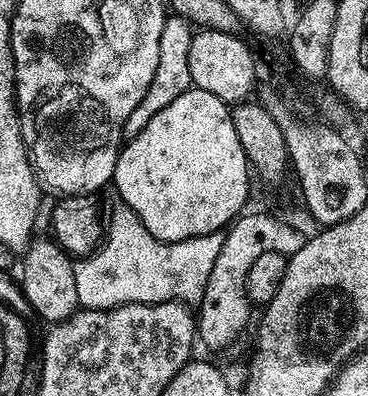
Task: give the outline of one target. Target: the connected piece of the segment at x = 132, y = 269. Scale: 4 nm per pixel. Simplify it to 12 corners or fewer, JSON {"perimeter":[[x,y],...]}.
{"perimeter":[[116,201],[80,307],[199,304],[224,231],[163,243]]}

